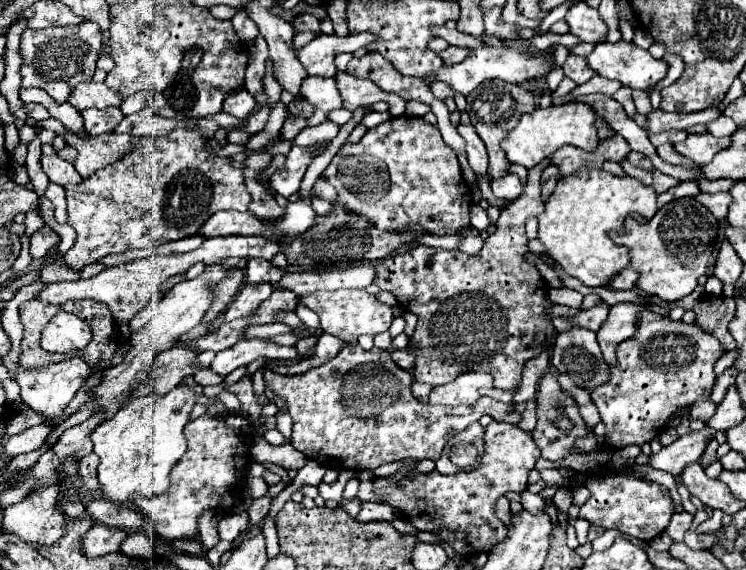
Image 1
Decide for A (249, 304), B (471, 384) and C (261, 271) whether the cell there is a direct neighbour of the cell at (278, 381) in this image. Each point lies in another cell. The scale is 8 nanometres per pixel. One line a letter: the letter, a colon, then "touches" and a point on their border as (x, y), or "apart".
A: apart
B: touches (456, 405)
C: apart

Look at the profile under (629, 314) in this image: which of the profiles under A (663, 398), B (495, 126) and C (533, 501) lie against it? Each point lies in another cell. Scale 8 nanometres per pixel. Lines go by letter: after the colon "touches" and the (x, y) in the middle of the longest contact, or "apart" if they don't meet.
A: touches (635, 331)
B: apart
C: apart

